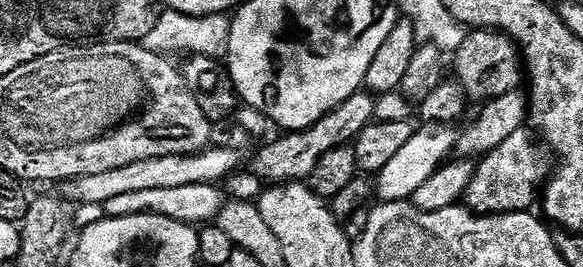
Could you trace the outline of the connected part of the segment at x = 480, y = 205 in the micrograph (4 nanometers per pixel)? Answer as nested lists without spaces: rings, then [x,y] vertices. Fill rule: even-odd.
[[[523,128],[479,159],[462,202],[472,213],[481,216],[522,214],[531,211],[535,202],[537,205],[538,195],[549,177],[550,158],[545,147],[537,141],[531,129]]]

